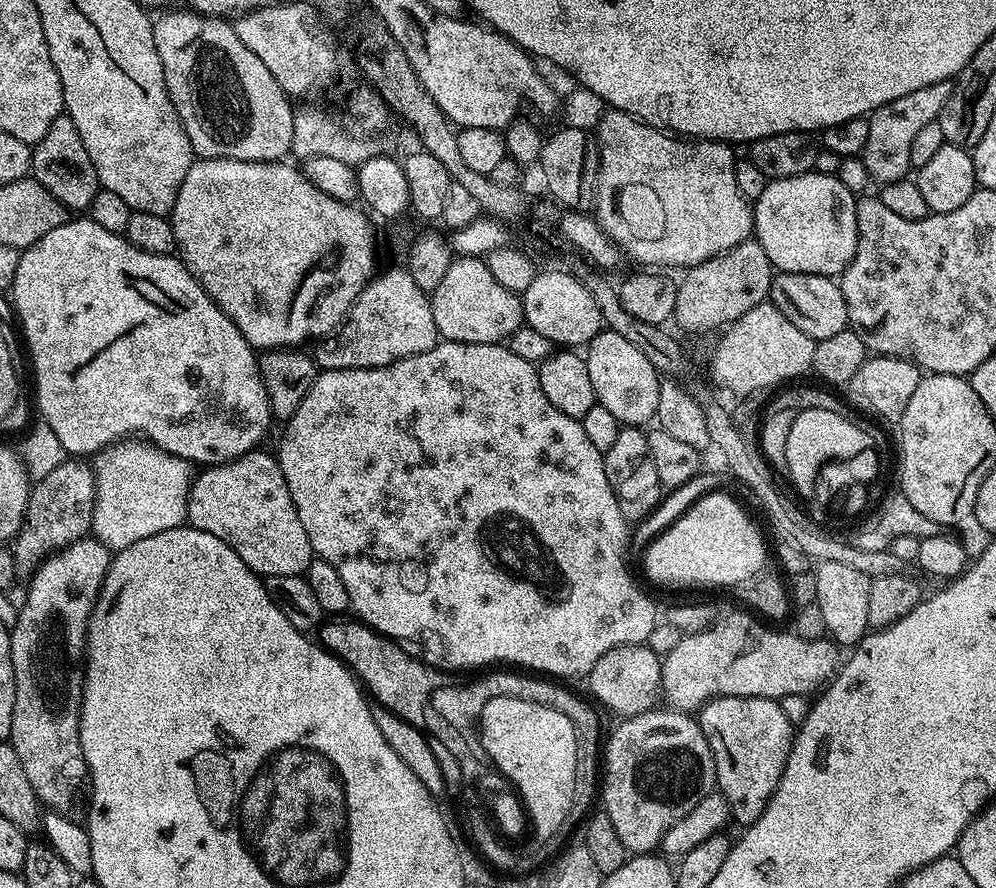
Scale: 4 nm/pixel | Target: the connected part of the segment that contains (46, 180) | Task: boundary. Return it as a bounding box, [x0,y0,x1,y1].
[30,114,101,210]

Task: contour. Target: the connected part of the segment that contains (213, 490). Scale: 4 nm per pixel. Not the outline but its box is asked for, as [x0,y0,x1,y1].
[187,450,314,578]

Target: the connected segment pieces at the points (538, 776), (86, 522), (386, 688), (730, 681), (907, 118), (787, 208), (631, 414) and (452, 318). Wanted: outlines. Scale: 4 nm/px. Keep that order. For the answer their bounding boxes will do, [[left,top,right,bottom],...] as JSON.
[[478,698,576,841],[10,458,96,574],[318,622,441,726],[660,611,841,714],[862,80,952,185],[752,170,858,277],[584,330,662,426],[430,256,524,344]]

